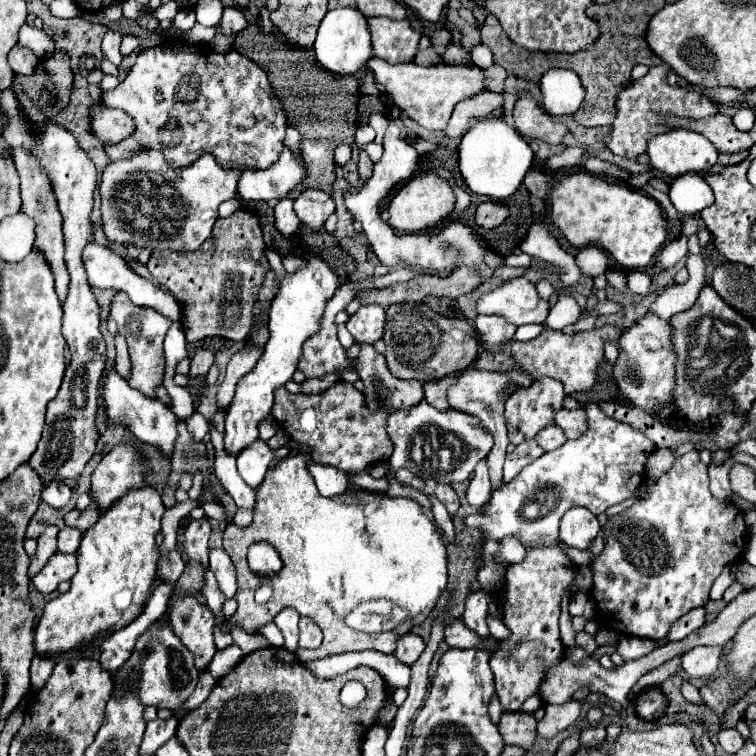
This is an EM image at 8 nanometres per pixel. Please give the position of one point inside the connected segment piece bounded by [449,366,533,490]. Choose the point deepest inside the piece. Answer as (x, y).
(476, 392)

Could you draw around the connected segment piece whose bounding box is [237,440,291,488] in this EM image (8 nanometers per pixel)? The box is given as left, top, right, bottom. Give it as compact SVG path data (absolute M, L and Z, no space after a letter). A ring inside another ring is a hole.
M257 440L257 444L251 444L249 448L245 448L245 452L241 452L241 456L237 456L237 470L251 488L257 488L265 478L271 458L283 458L289 452L291 450L287 444L277 450L271 450L267 442Z

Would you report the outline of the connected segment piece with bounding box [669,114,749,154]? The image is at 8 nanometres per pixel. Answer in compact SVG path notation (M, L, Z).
M723 114L711 116L711 118L701 118L701 120L687 120L687 118L669 118L669 124L693 130L709 138L719 152L739 152L739 150L749 150L749 134L741 132L735 128L731 118L725 118Z

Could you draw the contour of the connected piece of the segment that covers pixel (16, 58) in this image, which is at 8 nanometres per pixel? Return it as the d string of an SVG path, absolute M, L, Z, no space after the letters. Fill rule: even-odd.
M15 46L9 52L9 64L11 64L13 72L17 72L17 74L33 74L35 66L37 66L37 58L33 56L31 50Z

